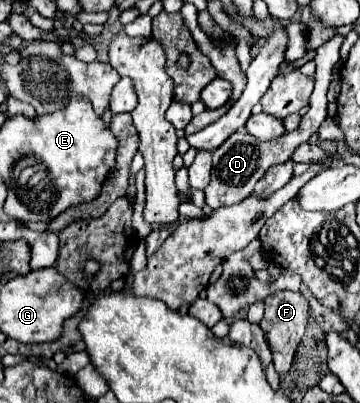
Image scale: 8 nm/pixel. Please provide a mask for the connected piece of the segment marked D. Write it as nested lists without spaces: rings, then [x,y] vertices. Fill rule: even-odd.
[[[334,36],[332,40],[328,40],[326,44],[322,44],[318,50],[316,50],[316,84],[314,84],[314,92],[310,96],[310,108],[308,112],[302,116],[300,120],[300,126],[292,132],[284,132],[282,136],[274,138],[274,140],[268,140],[268,142],[262,142],[250,134],[242,134],[242,132],[236,132],[234,136],[230,136],[220,148],[216,148],[212,152],[214,156],[214,168],[212,168],[212,180],[210,184],[206,186],[204,194],[206,194],[206,204],[208,206],[230,206],[230,204],[236,204],[244,198],[248,198],[254,190],[254,184],[266,174],[266,170],[274,164],[282,164],[286,162],[294,150],[308,142],[308,138],[312,134],[316,134],[316,130],[320,128],[320,124],[324,122],[326,118],[326,106],[328,106],[328,100],[326,100],[326,92],[328,92],[328,86],[330,86],[330,70],[332,66],[340,60],[338,56],[338,50],[340,50],[340,44],[342,44],[342,36]]]

